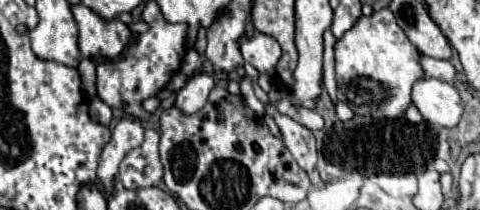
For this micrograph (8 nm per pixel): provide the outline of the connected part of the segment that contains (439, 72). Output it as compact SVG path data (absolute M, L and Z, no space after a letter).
M420 54L420 64L426 72L426 76L444 80L444 82L452 82L454 80L454 66L448 60L438 60L438 58L430 58Z

